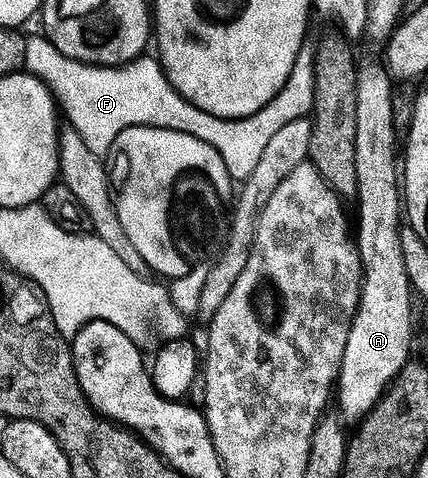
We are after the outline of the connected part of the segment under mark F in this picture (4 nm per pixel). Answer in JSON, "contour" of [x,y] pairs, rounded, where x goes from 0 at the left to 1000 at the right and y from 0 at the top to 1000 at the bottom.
{"contour":[[[77,75],[63,92],[58,146],[121,188],[150,245],[154,238],[171,253],[164,255],[168,270],[194,285],[194,301],[203,301],[222,326],[252,333],[264,320],[269,293],[278,293],[297,268],[381,268],[400,276],[428,276],[437,285],[456,285],[456,293],[474,293],[474,301],[493,301],[502,318],[521,326],[535,372],[554,379],[554,385],[570,385],[596,360],[624,301],[671,259],[701,247],[720,249],[731,236],[741,134],[729,103],[703,107],[671,176],[647,195],[643,209],[596,234],[596,243],[575,247],[505,247],[493,234],[474,234],[439,213],[400,176],[374,128],[364,119],[348,119],[325,119],[294,138],[208,138],[147,117],[147,109],[138,109],[112,77]]]}

